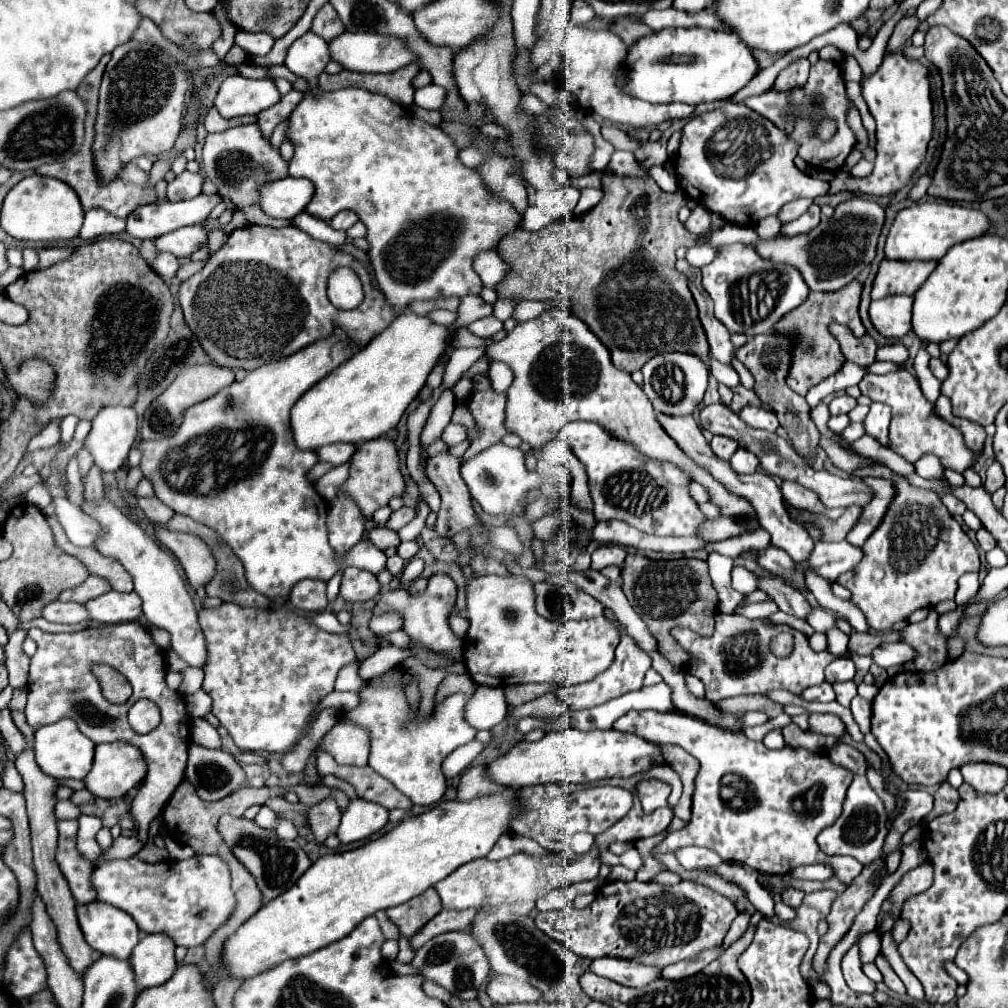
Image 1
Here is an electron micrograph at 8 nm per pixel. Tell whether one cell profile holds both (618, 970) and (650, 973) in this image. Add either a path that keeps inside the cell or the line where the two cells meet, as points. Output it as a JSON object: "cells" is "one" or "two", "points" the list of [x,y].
{"cells":"one","points":[[634,971]]}

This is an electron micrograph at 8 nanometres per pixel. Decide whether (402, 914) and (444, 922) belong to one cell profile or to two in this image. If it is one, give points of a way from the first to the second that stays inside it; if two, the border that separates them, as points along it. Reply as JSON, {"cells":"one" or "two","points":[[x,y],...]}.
{"cells":"two","points":[[409,938],[413,937],[430,919],[443,912],[445,908]]}

